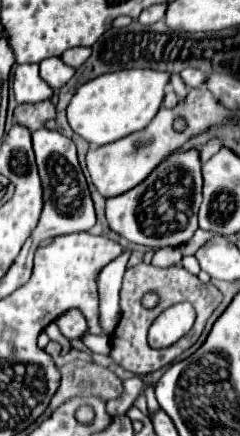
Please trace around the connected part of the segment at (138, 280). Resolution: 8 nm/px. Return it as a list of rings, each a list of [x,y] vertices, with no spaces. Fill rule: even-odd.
[[[138,264],[134,268],[128,268],[126,274],[124,274],[124,284],[122,284],[122,290],[120,290],[120,310],[122,310],[122,318],[112,334],[112,354],[110,358],[116,360],[122,368],[130,370],[132,374],[138,374],[138,376],[144,376],[144,374],[150,374],[150,372],[156,372],[164,366],[168,366],[170,362],[174,362],[184,350],[188,350],[202,334],[208,318],[212,316],[212,312],[218,308],[218,304],[222,302],[222,292],[214,286],[214,284],[204,284],[190,272],[186,272],[182,268],[182,264],[178,266],[170,266],[170,268],[154,268],[152,264]],[[148,290],[156,290],[158,296],[160,296],[160,304],[152,310],[146,310],[142,304],[140,304],[140,298],[144,292]],[[178,302],[190,302],[194,304],[194,310],[196,310],[196,322],[194,322],[194,328],[182,336],[176,344],[172,344],[170,348],[162,348],[162,350],[154,350],[148,346],[148,328],[150,324],[156,320],[156,316],[160,316],[168,306],[174,306]]]

